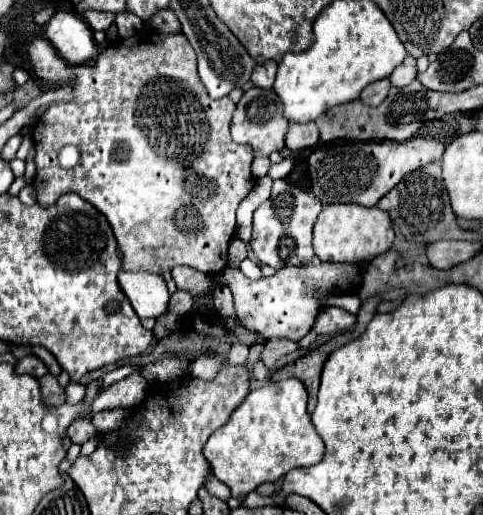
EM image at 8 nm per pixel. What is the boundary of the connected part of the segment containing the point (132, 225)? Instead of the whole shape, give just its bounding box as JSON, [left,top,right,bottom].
[28,29,254,273]

